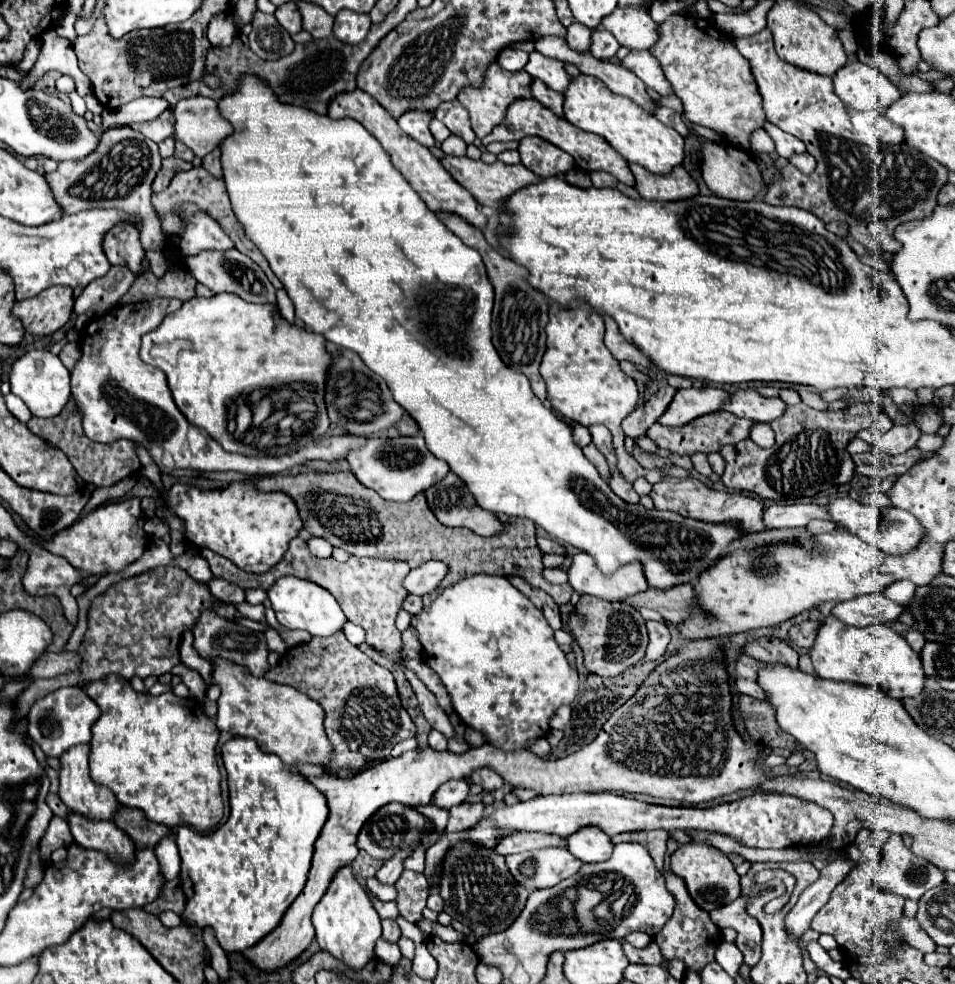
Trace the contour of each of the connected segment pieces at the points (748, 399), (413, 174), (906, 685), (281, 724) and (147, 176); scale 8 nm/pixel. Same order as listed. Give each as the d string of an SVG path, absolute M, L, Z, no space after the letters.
M752 389L732 393L732 399L724 407L736 417L748 417L760 423L772 423L786 411L786 403L780 397L762 397Z
M360 89L354 91L346 91L346 93L338 93L330 103L328 103L328 117L332 119L340 119L340 117L350 117L356 119L358 123L362 123L382 145L382 149L386 149L386 153L390 155L392 165L404 175L404 179L412 185L412 189L422 197L422 201L432 209L432 211L450 211L460 215L462 219L466 219L468 223L472 223L474 227L484 227L486 225L486 215L484 209L476 203L476 199L466 193L464 187L458 187L458 183L440 167L438 159L424 147L420 145L416 139L412 139L410 135L406 135L396 119L370 95L366 95Z
M828 617L818 631L816 643L810 649L810 657L818 675L834 681L874 685L892 699L918 697L926 681L918 653L888 625L870 625L858 629Z
M214 659L212 663L212 681L214 685L220 687L220 699L218 699L218 715L216 715L216 725L220 731L230 731L232 735L240 737L250 737L254 739L262 751L266 753L276 753L284 763L312 763L312 765L324 765L330 761L330 741L326 739L324 733L324 711L322 707L312 701L308 695L296 691L290 685L280 685L272 683L264 677L254 677L246 667L232 663L230 659Z
M114 127L100 137L98 147L90 155L80 161L62 161L56 173L46 173L44 177L66 215L88 209L126 211L128 215L140 219L138 231L142 247L146 251L160 251L164 247L164 235L160 233L160 221L150 203L150 185L158 173L160 163L162 157L158 153L158 145L152 139L144 137L132 127Z

